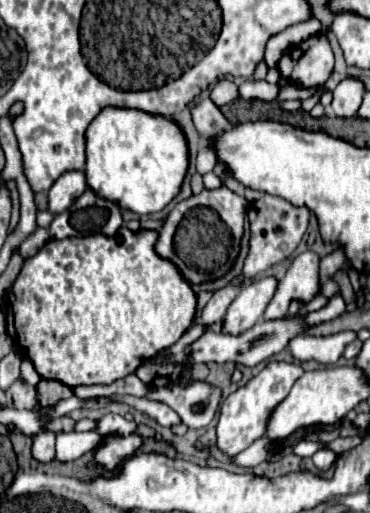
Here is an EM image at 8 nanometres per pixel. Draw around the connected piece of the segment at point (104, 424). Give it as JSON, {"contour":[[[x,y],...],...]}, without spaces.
{"contour":[[[107,414],[107,416],[103,416],[103,418],[97,420],[97,432],[101,436],[107,436],[107,434],[121,434],[121,436],[125,436],[129,432],[135,432],[135,428],[137,428],[135,420],[127,422],[119,414]]]}

